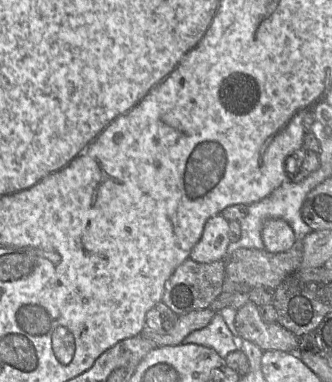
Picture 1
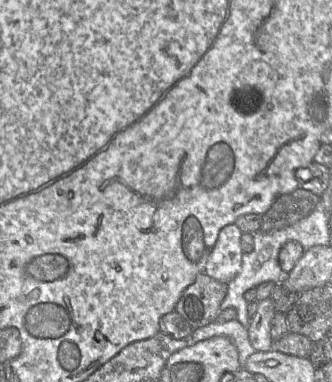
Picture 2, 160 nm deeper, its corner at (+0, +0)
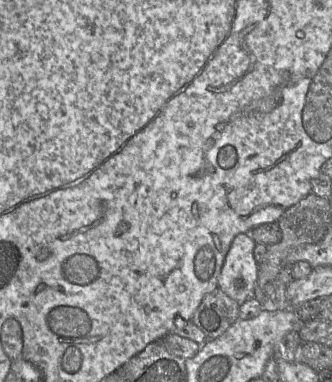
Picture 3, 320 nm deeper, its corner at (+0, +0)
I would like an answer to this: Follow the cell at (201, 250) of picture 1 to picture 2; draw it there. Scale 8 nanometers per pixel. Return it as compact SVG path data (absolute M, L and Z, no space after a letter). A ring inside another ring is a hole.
M236 224L224 226L207 260L205 273L220 282L228 284L242 267L242 231Z

